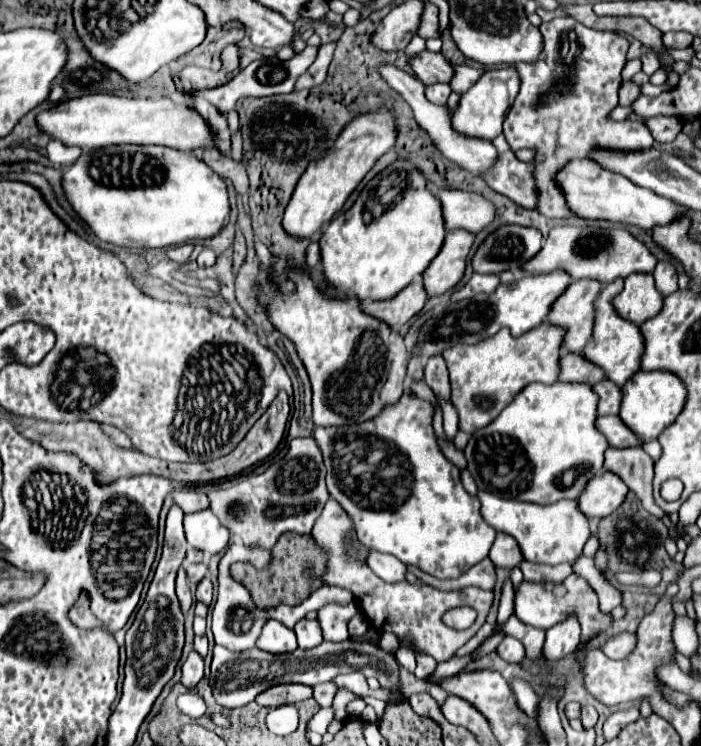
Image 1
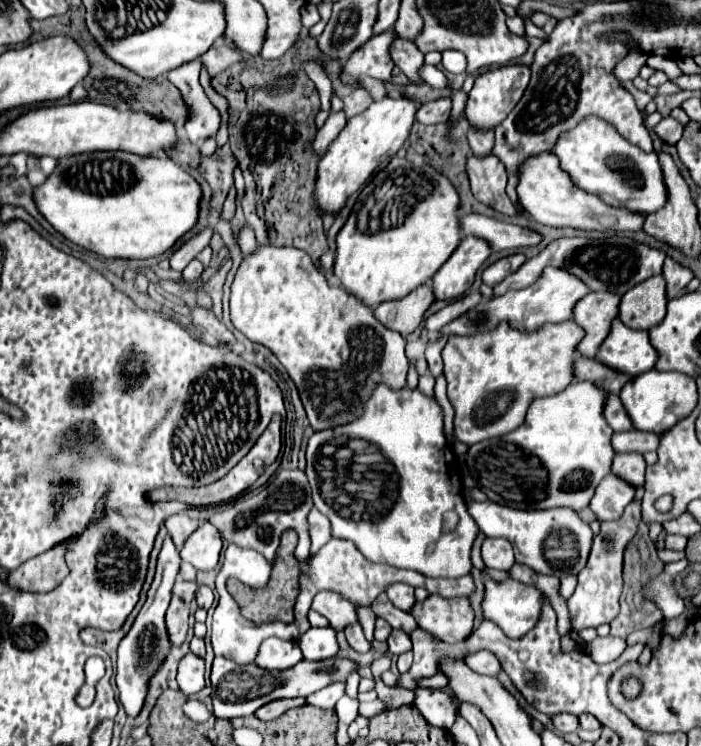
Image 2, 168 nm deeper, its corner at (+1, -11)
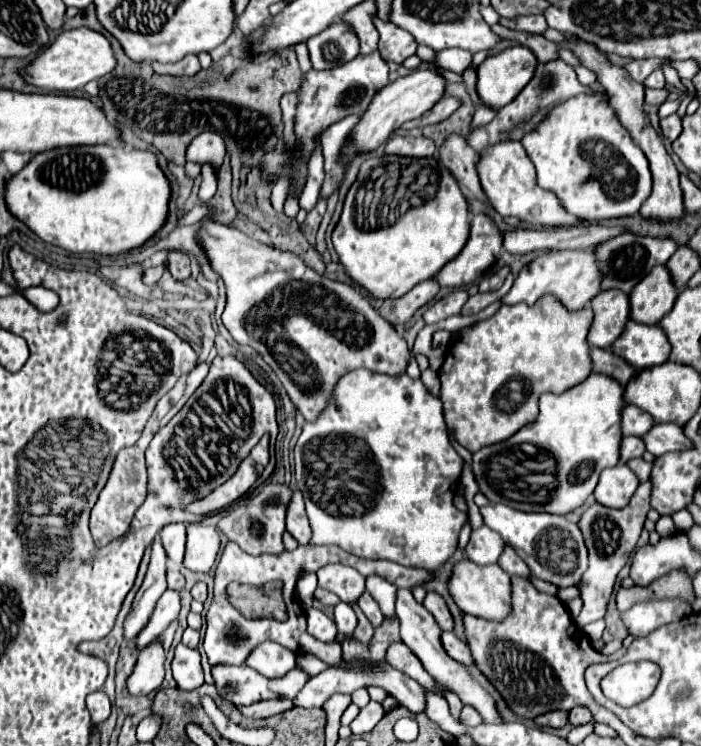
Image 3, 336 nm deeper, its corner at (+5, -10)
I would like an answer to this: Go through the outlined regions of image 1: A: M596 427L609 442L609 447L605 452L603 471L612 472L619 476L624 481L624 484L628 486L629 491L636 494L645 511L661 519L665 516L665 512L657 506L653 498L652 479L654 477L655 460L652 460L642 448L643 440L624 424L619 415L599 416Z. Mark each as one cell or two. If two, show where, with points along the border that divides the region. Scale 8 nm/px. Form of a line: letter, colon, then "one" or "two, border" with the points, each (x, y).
A: two, border (609, 447), (621, 448), (638, 445), (641, 447)

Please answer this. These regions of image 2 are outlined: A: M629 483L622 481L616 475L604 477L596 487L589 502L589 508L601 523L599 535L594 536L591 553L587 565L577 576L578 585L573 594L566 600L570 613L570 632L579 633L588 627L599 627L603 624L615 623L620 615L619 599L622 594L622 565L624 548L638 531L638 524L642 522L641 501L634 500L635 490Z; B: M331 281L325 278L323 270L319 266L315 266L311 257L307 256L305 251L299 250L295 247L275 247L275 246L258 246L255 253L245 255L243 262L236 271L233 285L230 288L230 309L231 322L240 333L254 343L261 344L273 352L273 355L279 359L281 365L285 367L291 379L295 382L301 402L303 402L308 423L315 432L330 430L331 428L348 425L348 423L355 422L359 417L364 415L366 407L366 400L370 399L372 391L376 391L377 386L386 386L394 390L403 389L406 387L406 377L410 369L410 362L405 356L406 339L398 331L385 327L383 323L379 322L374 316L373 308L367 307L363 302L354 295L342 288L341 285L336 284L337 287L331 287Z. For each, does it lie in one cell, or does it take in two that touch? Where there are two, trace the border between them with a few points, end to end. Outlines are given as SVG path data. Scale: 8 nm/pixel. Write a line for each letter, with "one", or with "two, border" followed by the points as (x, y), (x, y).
A: two, border (633, 499), (617, 518), (601, 522)
B: one

